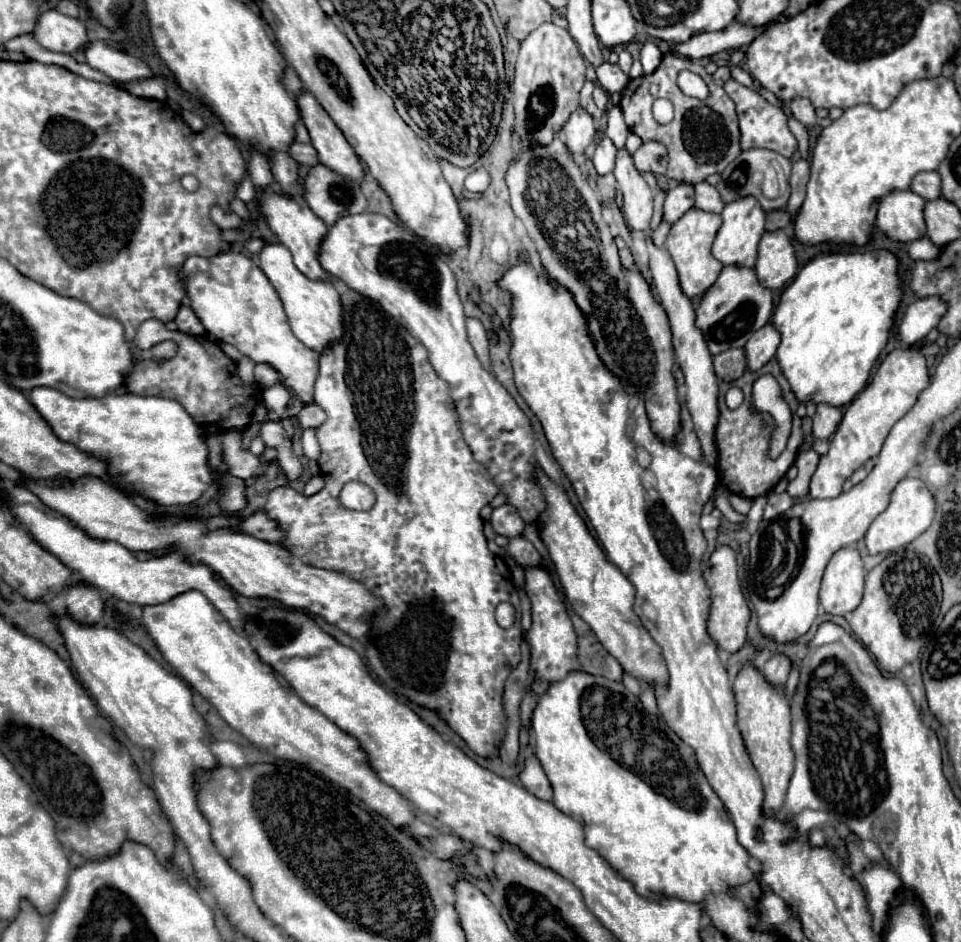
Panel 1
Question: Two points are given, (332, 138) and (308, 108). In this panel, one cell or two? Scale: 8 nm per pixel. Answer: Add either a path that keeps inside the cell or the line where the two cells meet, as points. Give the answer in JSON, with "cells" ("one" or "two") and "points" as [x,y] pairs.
{"cells":"one","points":[[330,128]]}

